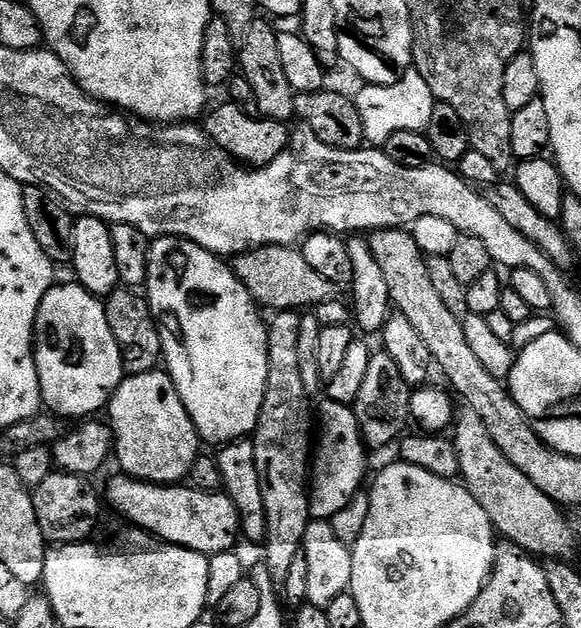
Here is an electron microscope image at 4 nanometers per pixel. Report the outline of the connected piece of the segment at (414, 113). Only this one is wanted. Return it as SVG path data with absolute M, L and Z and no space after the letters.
M414 66L403 73L400 80L394 82L394 86L364 84L361 89L360 93L355 93L354 99L362 118L364 139L372 146L383 146L392 135L402 130L424 132L430 122L430 114L438 102L432 95L430 86L426 86L426 78L422 78L422 74Z

